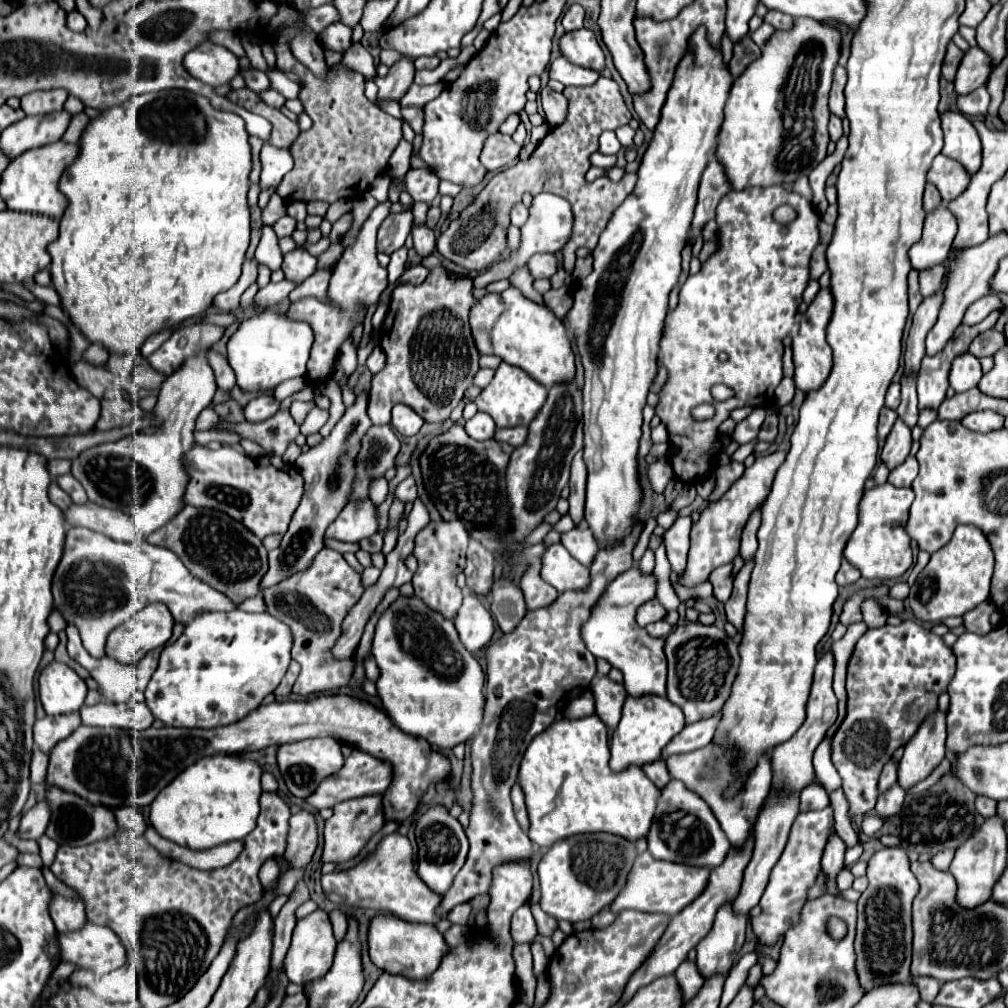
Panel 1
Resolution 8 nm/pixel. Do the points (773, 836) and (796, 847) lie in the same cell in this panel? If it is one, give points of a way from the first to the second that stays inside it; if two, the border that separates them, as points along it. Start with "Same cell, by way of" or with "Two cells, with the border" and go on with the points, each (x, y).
Two cells, with the border (759, 905), (763, 892), (767, 887), (771, 870), (779, 861), (787, 845), (793, 822), (800, 813)

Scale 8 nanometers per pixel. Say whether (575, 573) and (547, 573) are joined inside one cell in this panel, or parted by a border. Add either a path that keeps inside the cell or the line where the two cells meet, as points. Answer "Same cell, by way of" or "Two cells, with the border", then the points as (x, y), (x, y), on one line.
Same cell, by way of (561, 571)

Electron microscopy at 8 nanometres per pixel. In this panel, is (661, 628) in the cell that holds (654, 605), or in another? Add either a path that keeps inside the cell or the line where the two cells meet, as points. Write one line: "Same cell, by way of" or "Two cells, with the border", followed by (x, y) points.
Two cells, with the border (645, 628), (649, 624), (652, 624), (653, 622), (664, 620)

